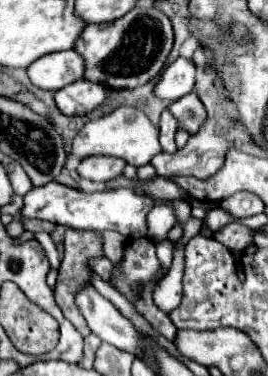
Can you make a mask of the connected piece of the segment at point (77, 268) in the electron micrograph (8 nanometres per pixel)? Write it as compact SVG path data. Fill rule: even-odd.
M67 229L65 231L65 257L59 269L59 277L57 277L57 287L55 287L55 299L59 309L63 311L65 319L69 319L75 329L81 335L89 335L89 327L85 323L85 317L81 315L81 311L75 305L75 295L77 291L81 291L81 285L91 283L91 265L89 265L89 257L97 257L97 255L105 255L103 253L103 239L101 235L97 235L95 231L77 231L77 229Z

